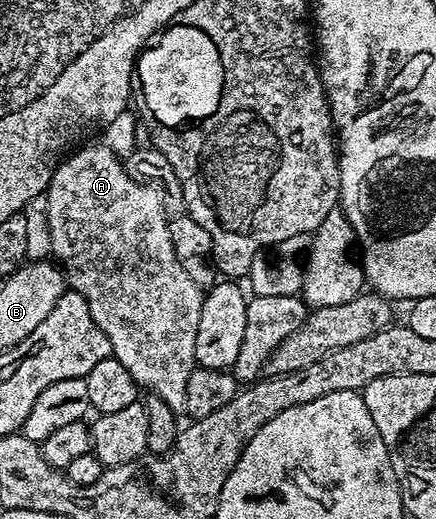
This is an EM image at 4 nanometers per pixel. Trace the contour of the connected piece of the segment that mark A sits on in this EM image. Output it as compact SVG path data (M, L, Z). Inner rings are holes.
M82 145L80 148L74 149L68 157L58 162L57 169L53 171L49 189L43 195L47 200L47 224L51 240L49 252L65 271L68 285L75 292L79 292L79 296L83 296L83 300L87 300L87 308L91 308L91 320L95 320L95 324L99 324L99 328L103 328L103 336L107 336L107 340L111 340L112 357L117 358L119 364L123 364L123 368L127 368L127 372L131 372L138 387L160 396L171 407L174 414L181 416L185 414L187 404L187 384L191 380L191 372L195 369L195 332L199 332L203 292L197 287L195 280L191 280L191 276L187 276L187 272L183 272L183 264L179 264L179 260L175 256L175 248L171 248L169 218L161 209L161 199L157 191L152 186L136 182L125 171L124 161L119 155L110 150L108 145L100 145Z

